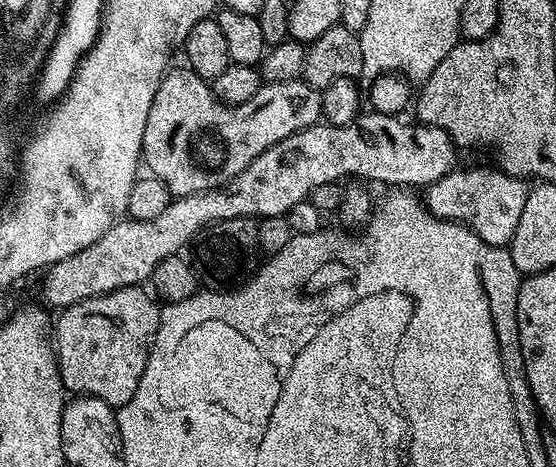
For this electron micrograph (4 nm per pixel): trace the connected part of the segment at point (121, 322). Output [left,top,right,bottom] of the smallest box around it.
[55,285,161,407]

